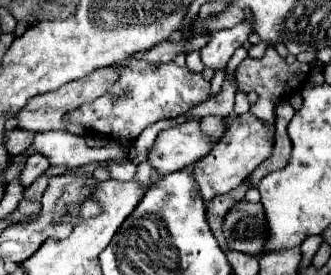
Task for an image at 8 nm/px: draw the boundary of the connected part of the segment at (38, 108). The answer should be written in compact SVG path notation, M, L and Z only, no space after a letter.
M122 61L122 65L112 65L108 69L96 69L88 77L82 77L80 81L70 81L56 91L50 91L50 93L44 93L44 95L30 99L26 103L26 107L20 109L16 115L16 119L20 121L20 129L28 129L28 131L36 131L36 133L65 130L71 134L86 136L88 133L86 128L76 124L64 123L64 113L78 109L80 105L88 105L88 101L94 101L96 97L100 97L100 93L106 93L108 85L112 85L112 81L116 81L116 77L120 75L120 69L124 69L124 65L128 65L128 61Z

